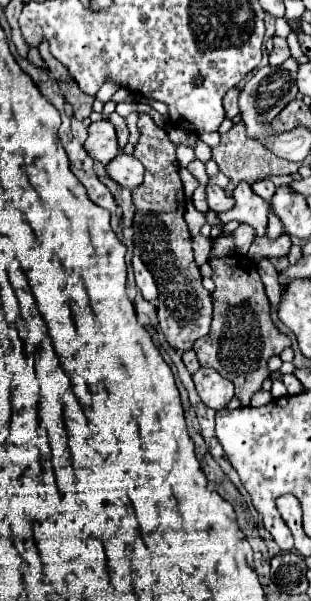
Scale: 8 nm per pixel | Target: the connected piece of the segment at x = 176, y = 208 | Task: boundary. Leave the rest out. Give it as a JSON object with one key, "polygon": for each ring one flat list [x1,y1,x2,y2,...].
{"polygon":[[140,114,138,130,140,130,140,138,134,146,134,156,144,164,146,174,144,174,144,182,136,190,132,190,132,198,134,198,134,206,136,206,136,216,134,216,134,224,132,224,134,246,140,250,140,258,152,272,156,286,160,290,160,296,158,296,160,330,164,332,168,344,174,350,184,352,184,350,190,350,198,338,202,338,210,332,212,300,210,300,210,292,204,290,204,286,202,286,202,276,200,276,200,270,192,256,192,238,190,238,188,226,184,222,184,190,182,190,182,180,178,176,180,164,176,160,176,146,170,142,166,130,158,128,148,114]]}

